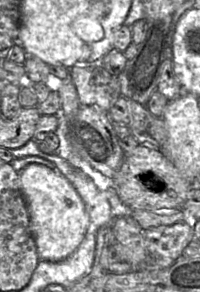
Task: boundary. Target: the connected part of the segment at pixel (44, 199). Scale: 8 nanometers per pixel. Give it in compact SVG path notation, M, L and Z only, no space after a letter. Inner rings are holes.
M36 163L26 166L19 173L19 180L39 259L59 262L68 258L84 239L89 226L85 204L78 192L60 172Z

